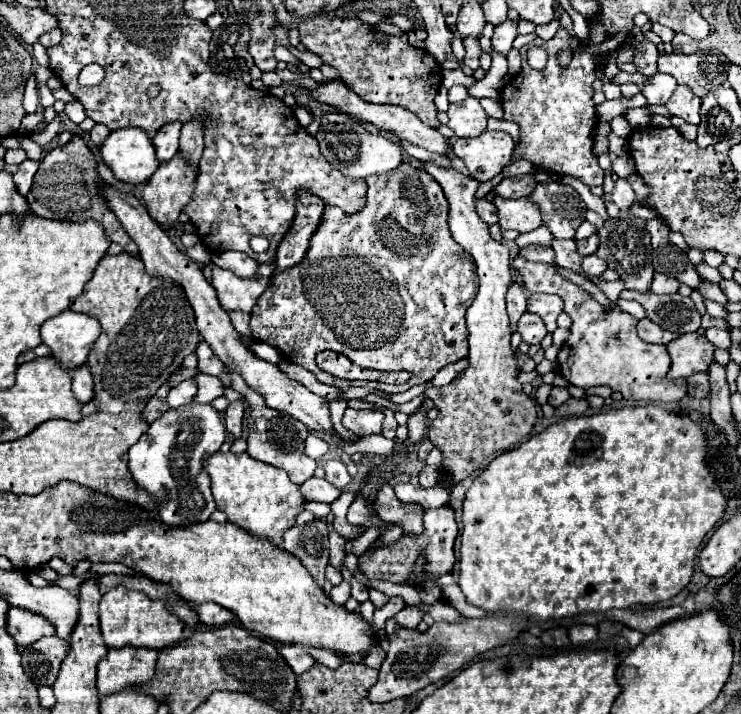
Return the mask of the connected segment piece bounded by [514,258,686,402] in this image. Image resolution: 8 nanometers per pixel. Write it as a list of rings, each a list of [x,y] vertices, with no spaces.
[[[524,258],[514,260],[514,268],[520,272],[528,292],[558,294],[564,298],[564,312],[574,320],[570,328],[570,338],[564,342],[558,354],[558,366],[562,366],[562,376],[578,386],[610,386],[622,392],[628,400],[644,402],[678,402],[686,396],[686,380],[668,380],[666,372],[670,368],[670,354],[666,346],[656,346],[642,342],[636,334],[636,318],[622,312],[618,306],[604,316],[604,306],[598,304],[586,290],[572,284],[570,280],[556,274],[556,264],[536,264]]]

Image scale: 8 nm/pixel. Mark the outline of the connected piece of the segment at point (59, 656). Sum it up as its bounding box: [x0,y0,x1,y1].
[22,636,68,686]

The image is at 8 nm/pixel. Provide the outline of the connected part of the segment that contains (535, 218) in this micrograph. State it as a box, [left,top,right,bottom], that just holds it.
[494,196,542,234]

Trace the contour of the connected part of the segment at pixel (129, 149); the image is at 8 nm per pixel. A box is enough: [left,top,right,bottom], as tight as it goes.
[102,128,160,184]

